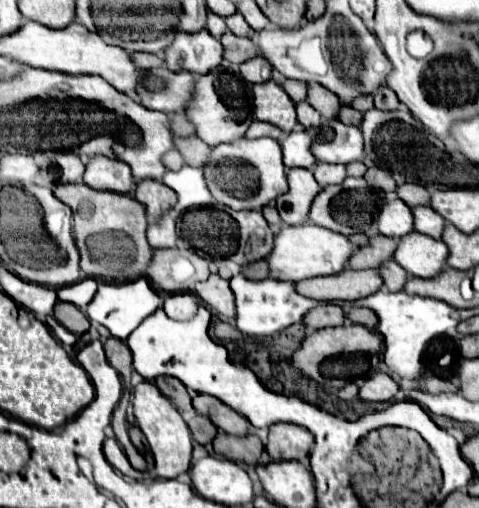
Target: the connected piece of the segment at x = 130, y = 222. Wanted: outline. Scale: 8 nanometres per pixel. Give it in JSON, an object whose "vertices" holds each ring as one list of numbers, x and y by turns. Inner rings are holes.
{"vertices":[[84,182,56,186,54,194,62,202,66,202,74,212,74,238,76,238,76,244,82,254,82,274,106,278,106,280,136,280,136,278,144,276,144,268,152,258,152,248,146,240,146,212,144,212,144,206,136,198,132,198,130,194,118,194,118,192,110,192,110,190,94,190,94,188,86,186],[106,230,126,232,136,244,136,258,130,264,126,264,122,270,110,270,110,268,104,268,102,264,98,264,92,258,88,244,84,242,88,236,98,234,98,232,106,232]]}

